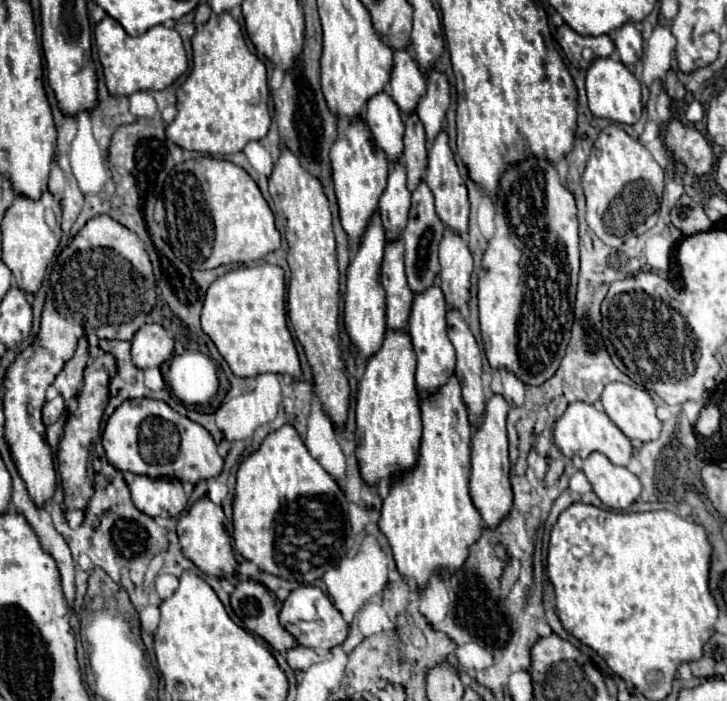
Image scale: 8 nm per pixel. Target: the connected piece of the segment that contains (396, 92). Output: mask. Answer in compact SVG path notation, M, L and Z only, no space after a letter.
M406 49L394 51L394 65L390 77L390 95L404 113L412 113L418 99L426 93L426 79L418 69L412 53Z

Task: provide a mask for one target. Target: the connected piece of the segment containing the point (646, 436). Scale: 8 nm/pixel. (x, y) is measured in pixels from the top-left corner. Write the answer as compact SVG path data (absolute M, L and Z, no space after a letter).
M608 383L600 401L606 415L628 439L638 439L642 443L658 439L662 423L658 421L656 405L644 387Z

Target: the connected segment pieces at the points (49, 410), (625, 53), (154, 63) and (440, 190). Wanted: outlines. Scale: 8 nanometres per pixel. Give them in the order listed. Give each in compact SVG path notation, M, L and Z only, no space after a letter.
M56 395L52 401L48 401L46 405L44 405L44 409L42 409L42 421L44 421L44 425L50 425L50 423L54 423L60 415L62 415L62 411L64 411L64 397L62 395Z
M626 23L624 27L618 29L614 45L616 45L620 61L624 65L634 65L640 61L640 57L642 57L642 35L632 23Z
M106 15L96 25L94 39L96 39L98 57L102 63L108 93L116 97L132 95L136 91L166 89L188 69L188 59L180 35L164 25L156 25L138 37L130 37L116 19Z
M440 131L434 139L434 143L430 143L428 149L428 165L426 165L426 177L424 181L428 183L430 191L434 193L436 199L436 213L442 219L444 225L452 227L458 233L466 233L468 229L468 191L464 185L464 179L458 171L458 165L454 161L454 153L448 145L448 135L446 131Z

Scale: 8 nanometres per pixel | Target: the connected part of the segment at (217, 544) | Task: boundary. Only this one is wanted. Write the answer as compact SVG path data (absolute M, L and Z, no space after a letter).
M208 497L198 499L192 509L188 511L188 515L184 515L178 521L178 537L180 537L180 545L182 545L182 553L206 575L214 575L214 577L224 577L224 575L232 575L238 567L236 559L234 559L234 551L230 545L230 535L224 529L224 511L220 505L212 503Z

